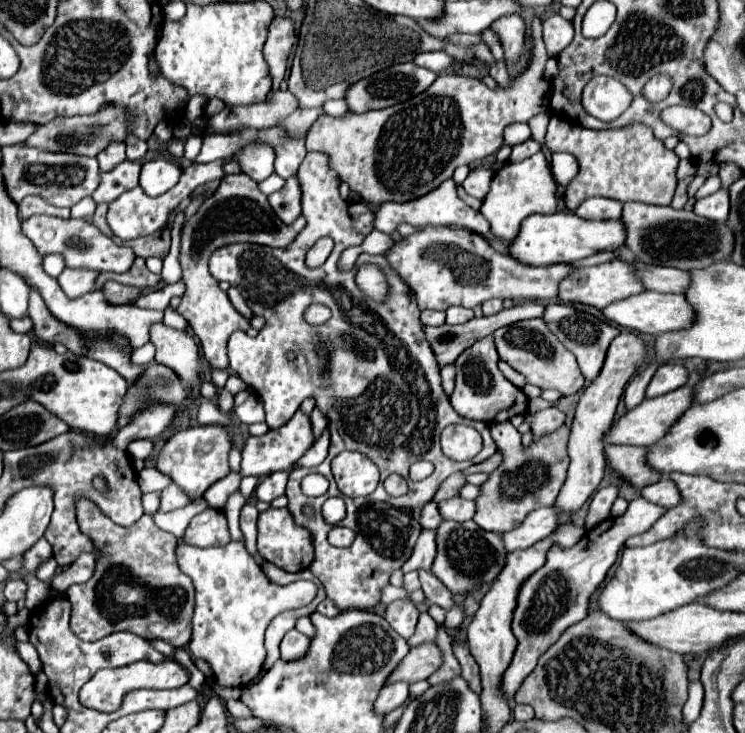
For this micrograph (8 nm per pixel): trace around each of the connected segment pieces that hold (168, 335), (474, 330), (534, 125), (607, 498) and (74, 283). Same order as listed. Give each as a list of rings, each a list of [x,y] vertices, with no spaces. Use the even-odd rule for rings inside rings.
[[[154,323],[150,327],[150,341],[156,347],[154,359],[158,363],[174,369],[188,387],[198,381],[200,357],[194,337],[164,323]]]
[[[522,303],[522,305],[514,305],[512,309],[502,309],[498,315],[492,315],[492,317],[478,317],[478,319],[474,317],[472,321],[462,323],[462,325],[440,325],[440,327],[428,327],[428,325],[424,325],[424,331],[426,331],[426,339],[428,339],[430,347],[432,347],[432,351],[434,351],[434,355],[436,355],[438,367],[446,367],[446,365],[450,365],[452,361],[456,361],[456,357],[458,357],[464,349],[472,347],[478,339],[488,337],[488,335],[492,335],[496,329],[506,327],[506,325],[512,325],[512,323],[516,323],[516,321],[532,319],[532,317],[542,317],[542,313],[544,313],[544,305],[540,305],[540,303]]]
[[[540,113],[540,115],[536,115],[534,119],[528,121],[528,125],[530,125],[530,129],[532,129],[532,139],[536,139],[536,141],[540,143],[540,147],[542,147],[542,151],[544,151],[546,155],[548,155],[548,147],[546,147],[544,137],[546,137],[546,125],[548,125],[548,119],[550,119],[548,113]]]
[[[612,485],[610,487],[604,487],[604,489],[598,489],[596,495],[592,497],[592,503],[590,503],[590,509],[588,509],[588,515],[586,515],[584,529],[596,527],[604,519],[610,519],[610,507],[612,507],[612,503],[614,503],[616,497],[618,497],[618,489],[612,487]]]
[[[65,267],[57,281],[64,293],[74,299],[74,297],[88,293],[94,287],[96,275],[98,273],[94,273],[94,271],[92,273],[90,271],[74,271],[74,269]]]

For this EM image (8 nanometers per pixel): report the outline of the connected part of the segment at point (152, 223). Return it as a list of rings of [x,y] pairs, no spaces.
[[[212,161],[212,163],[206,163],[206,165],[190,165],[190,167],[184,167],[182,169],[182,175],[180,175],[180,181],[170,189],[166,191],[164,195],[160,197],[148,197],[142,187],[134,187],[126,193],[122,193],[118,199],[114,199],[108,207],[108,225],[110,229],[114,231],[114,235],[118,235],[120,239],[136,239],[136,237],[142,237],[142,235],[150,235],[154,231],[158,231],[166,219],[168,219],[168,213],[172,209],[176,209],[186,197],[190,197],[190,193],[200,187],[200,185],[206,185],[210,181],[220,181],[224,177],[224,171],[222,171],[222,163],[224,161]]]

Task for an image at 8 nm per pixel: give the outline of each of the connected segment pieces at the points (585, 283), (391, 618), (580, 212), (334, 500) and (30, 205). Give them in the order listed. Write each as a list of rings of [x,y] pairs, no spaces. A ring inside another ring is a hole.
[[[614,259],[614,261],[602,263],[602,265],[594,265],[594,267],[584,267],[584,269],[572,271],[562,281],[562,285],[558,287],[558,299],[562,303],[582,303],[582,305],[590,305],[590,307],[596,307],[596,309],[604,309],[612,301],[626,299],[626,297],[636,295],[640,291],[644,291],[644,287],[640,285],[638,277],[634,275],[632,263]]]
[[[398,599],[390,605],[386,605],[384,619],[390,623],[390,627],[402,635],[404,639],[410,639],[414,633],[414,627],[418,623],[418,607],[412,599]]]
[[[590,197],[576,209],[576,215],[582,219],[620,219],[622,203],[608,197]]]
[[[331,497],[324,502],[321,511],[325,520],[332,525],[336,525],[346,515],[345,503],[341,497]]]
[[[26,197],[22,199],[22,205],[18,205],[20,215],[24,219],[32,217],[32,215],[54,215],[54,217],[62,217],[62,219],[70,219],[70,209],[60,209],[54,207],[50,203],[46,203],[42,197]]]

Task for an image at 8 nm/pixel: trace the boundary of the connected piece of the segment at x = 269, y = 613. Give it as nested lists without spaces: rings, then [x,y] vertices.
[[[244,539],[230,541],[228,545],[210,547],[210,549],[198,549],[198,547],[190,547],[188,543],[178,543],[176,563],[180,571],[186,573],[194,581],[194,587],[196,587],[196,609],[194,609],[194,619],[192,619],[194,635],[188,647],[194,657],[202,657],[212,665],[214,681],[226,687],[244,687],[260,673],[264,657],[266,657],[264,631],[270,625],[270,621],[286,609],[308,605],[316,597],[316,585],[310,581],[296,581],[286,587],[272,583],[264,575],[262,567],[246,551]]]

